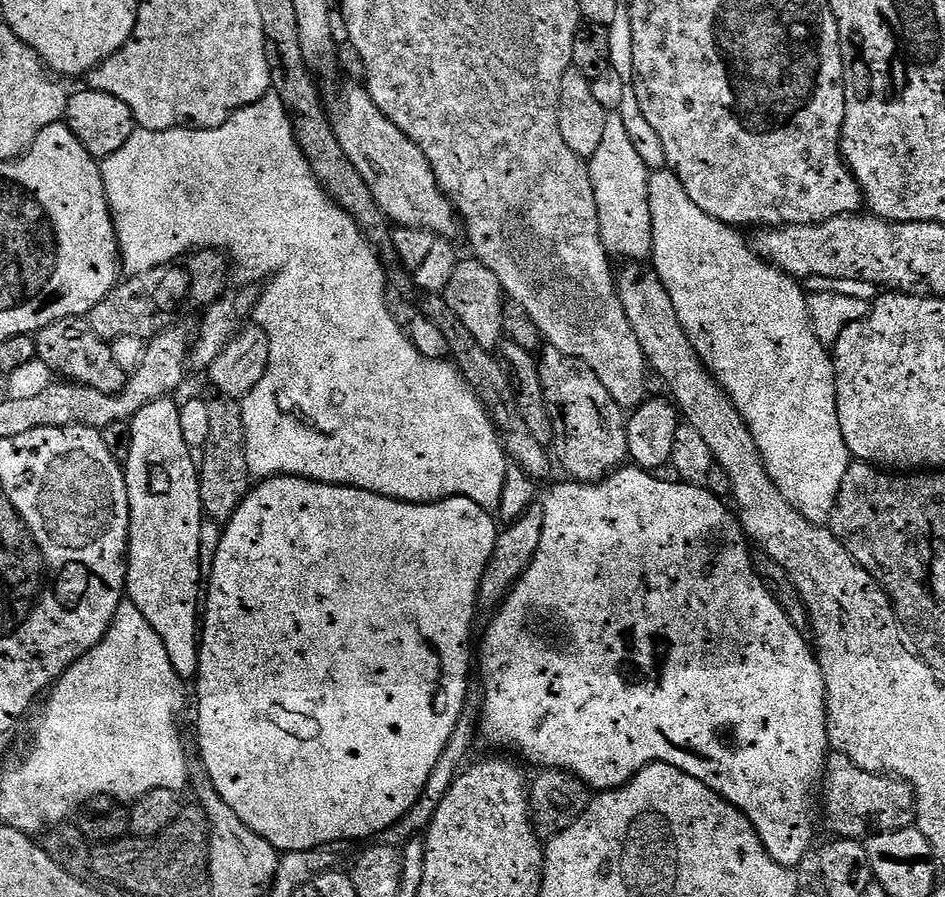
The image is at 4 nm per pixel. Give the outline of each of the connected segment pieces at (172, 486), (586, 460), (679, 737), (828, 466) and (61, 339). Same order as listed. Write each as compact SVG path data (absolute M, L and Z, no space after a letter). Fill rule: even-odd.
M191 447L187 450L126 450L126 459L123 461L124 481L128 491L130 502L130 530L128 531L128 582L126 596L142 610L142 618L154 626L154 634L162 638L162 646L166 646L166 654L170 654L170 666L174 666L174 674L178 674L181 682L195 681L196 674L200 670L200 637L198 629L202 624L202 576L200 580L200 535L204 532L206 517L202 498L200 497L200 473L198 471L197 457L193 457Z
M551 346L539 353L544 405L552 419L554 456L576 482L599 482L629 459L628 421L625 409L610 398L602 378L578 358Z
M684 483L684 574L664 574L664 544L616 544L616 536L608 536L608 570L542 570L542 542L538 542L536 557L530 562L530 566L522 574L522 578L509 592L503 604L498 610L491 613L492 621L488 624L488 629L484 632L484 641L478 644L478 664L496 664L496 658L562 658L564 650L564 704L578 704L578 720L562 720L560 722L560 738L532 738L532 757L527 763L532 766L539 766L541 769L562 768L565 772L573 772L575 776L592 790L615 790L628 783L637 772L641 772L648 764L669 764L682 774L690 774L698 782L702 782L714 794L718 794L727 804L733 804L737 810L744 813L745 818L754 826L766 854L778 866L795 869L796 864L804 860L804 855L808 852L808 847L812 844L812 800L808 796L817 795L818 785L824 779L824 765L830 755L830 745L828 742L828 709L826 707L826 693L824 691L824 679L820 662L816 659L813 649L804 641L804 636L792 625L790 617L784 613L784 608L768 593L766 585L760 581L760 576L756 573L756 568L752 565L752 556L748 553L750 549L749 541L746 539L744 529L741 528L737 513L731 507L728 508L712 492L707 492L707 487L698 484ZM729 728L732 731L732 741L724 740L724 731Z
M665 166L655 169L648 177L648 194L650 196L650 222L652 223L652 254L651 267L658 274L662 286L666 286L666 294L670 294L670 302L674 302L674 314L678 314L678 322L682 322L682 330L690 338L694 350L700 356L705 368L712 373L712 377L724 388L724 392L734 402L734 406L747 422L750 434L760 451L774 486L782 490L786 502L798 510L807 520L816 524L831 521L832 511L836 509L838 490L842 486L842 478L846 478L846 470L850 463L850 453L846 442L842 438L842 426L838 422L838 406L836 405L836 366L829 349L822 342L818 342L818 334L814 334L814 326L810 322L808 313L808 296L800 289L801 281L795 276L787 276L781 268L756 255L755 247L750 246L739 236L737 229L731 224L723 224L715 220L706 210L694 206L690 194L686 194L686 186L672 173L672 169Z
M73 318L50 322L50 326L35 333L35 340L35 355L42 362L46 362L46 366L50 366L53 374L65 381L84 384L94 390L102 390L102 394L114 394L122 391L128 380L129 373L126 368L124 372L123 366L116 361L116 356L112 353L113 345L98 334L94 334L87 319Z

